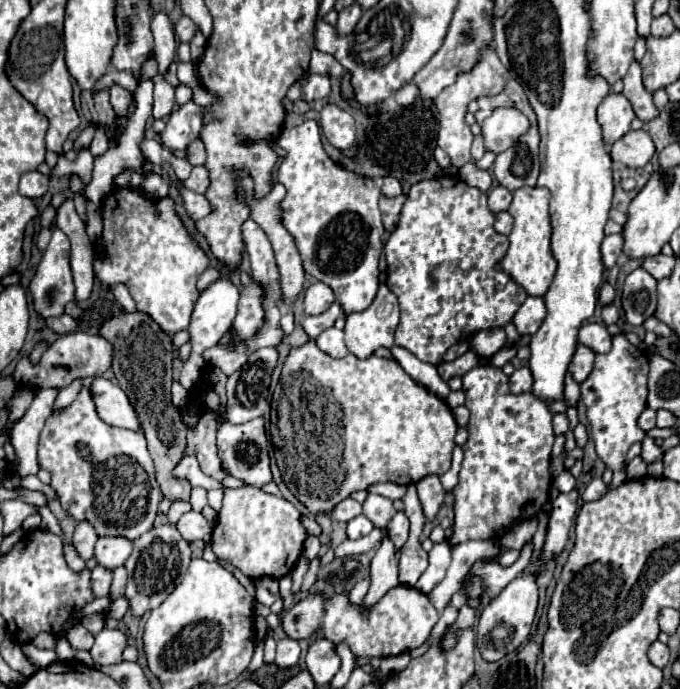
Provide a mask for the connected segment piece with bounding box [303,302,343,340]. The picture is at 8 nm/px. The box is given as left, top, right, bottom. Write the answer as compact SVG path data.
M335 302L335 304L333 304L329 310L325 310L323 314L319 314L319 316L307 316L305 322L303 322L303 328L305 328L305 332L309 334L309 338L315 340L323 330L331 328L341 314L343 314L341 304Z

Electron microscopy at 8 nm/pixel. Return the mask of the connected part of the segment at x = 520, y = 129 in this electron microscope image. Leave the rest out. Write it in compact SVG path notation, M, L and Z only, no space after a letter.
M495 108L493 114L483 120L481 128L487 150L499 154L513 146L513 142L529 130L529 120L517 108Z

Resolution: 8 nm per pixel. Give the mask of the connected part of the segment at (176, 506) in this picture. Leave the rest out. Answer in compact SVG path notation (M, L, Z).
M177 500L177 502L173 502L173 504L171 504L171 510L167 512L167 518L169 518L169 522L171 522L171 524L177 524L177 520L179 520L185 512L189 512L189 510L191 510L191 504L189 504L189 502Z

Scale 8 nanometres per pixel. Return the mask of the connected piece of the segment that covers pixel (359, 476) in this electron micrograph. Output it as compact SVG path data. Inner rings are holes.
M313 340L289 352L271 402L269 434L281 478L315 516L331 514L341 500L379 482L407 486L429 474L445 474L451 466L455 432L457 422L447 402L417 384L397 362L379 356L359 360L353 354L337 360L321 352Z

